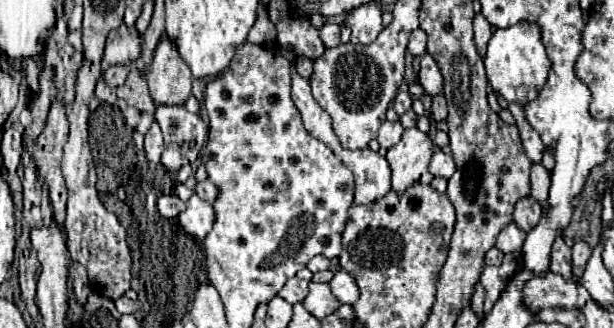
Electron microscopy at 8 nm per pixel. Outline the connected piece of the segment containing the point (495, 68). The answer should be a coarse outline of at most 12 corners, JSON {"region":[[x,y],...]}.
{"region":[[537,23],[497,29],[485,55],[489,85],[533,101],[551,63]]}

